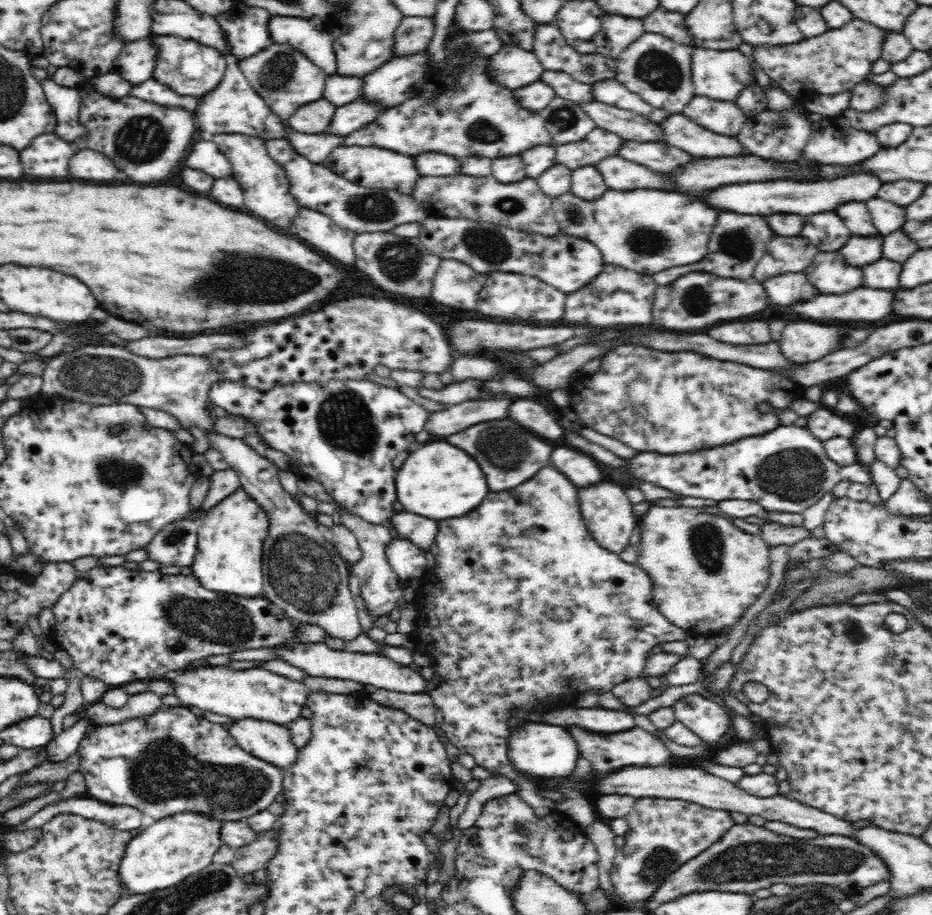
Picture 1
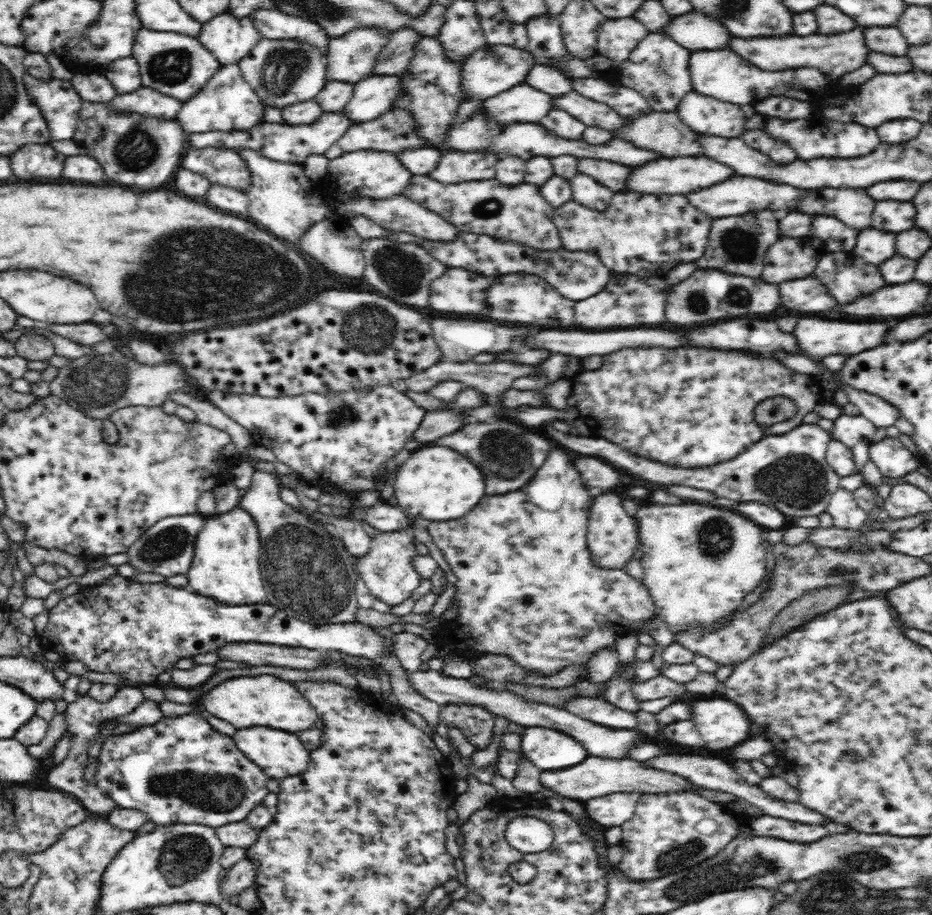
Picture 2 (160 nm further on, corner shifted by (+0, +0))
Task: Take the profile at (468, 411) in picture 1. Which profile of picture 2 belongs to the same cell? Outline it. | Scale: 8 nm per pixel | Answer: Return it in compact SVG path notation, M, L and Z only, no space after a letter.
M428 411L414 432L413 440L425 445L464 427L464 415L452 411Z

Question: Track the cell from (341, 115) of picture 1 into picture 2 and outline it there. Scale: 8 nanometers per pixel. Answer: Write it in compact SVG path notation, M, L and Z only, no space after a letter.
M322 113L312 124L292 125L286 122L260 122L248 130L232 130L230 132L212 131L194 133L190 136L190 144L194 148L214 147L239 152L250 149L276 162L302 165L308 155L324 155L325 152L346 134L350 128L350 119L344 113Z

